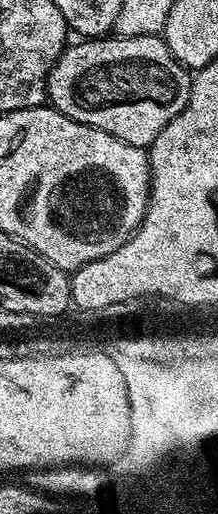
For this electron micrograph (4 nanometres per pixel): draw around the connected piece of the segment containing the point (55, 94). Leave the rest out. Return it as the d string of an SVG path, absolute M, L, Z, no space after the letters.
M112 35L107 39L80 39L77 42L77 45L69 44L65 48L64 52L61 53L54 63L52 70L48 72L47 100L50 102L51 108L57 109L59 113L74 119L78 123L86 123L90 127L98 127L102 131L106 131L131 145L150 147L154 143L154 139L158 139L162 127L166 127L166 123L170 123L170 119L174 119L174 115L178 115L186 107L186 103L190 99L190 91L192 90L193 74L185 69L183 65L179 65L176 62L170 47L164 42L163 36L160 35L154 37L150 35L142 35L141 37L118 37Z

